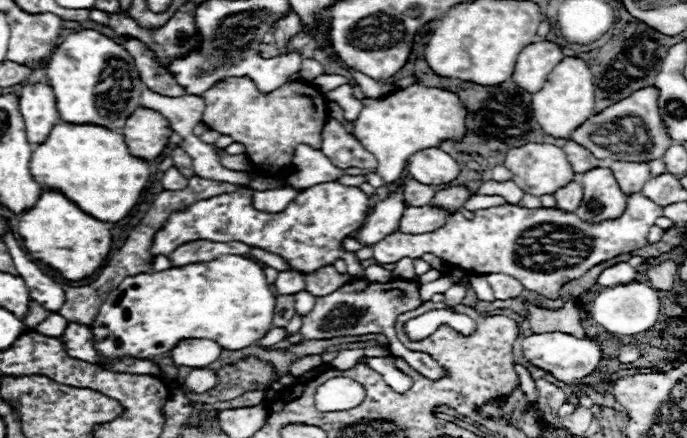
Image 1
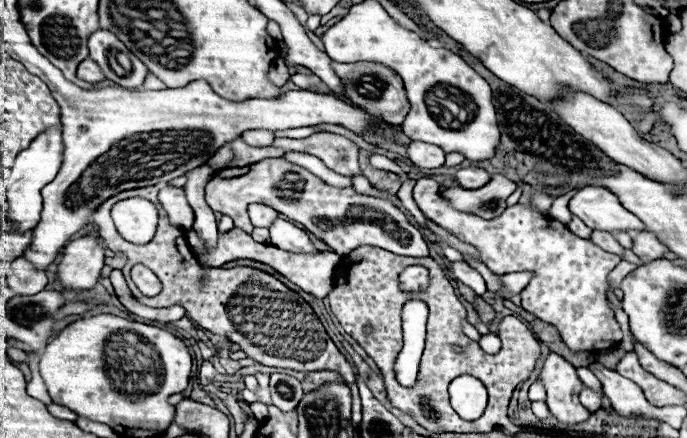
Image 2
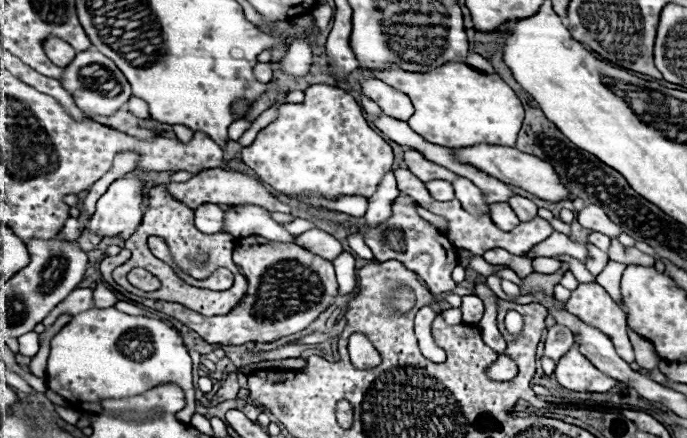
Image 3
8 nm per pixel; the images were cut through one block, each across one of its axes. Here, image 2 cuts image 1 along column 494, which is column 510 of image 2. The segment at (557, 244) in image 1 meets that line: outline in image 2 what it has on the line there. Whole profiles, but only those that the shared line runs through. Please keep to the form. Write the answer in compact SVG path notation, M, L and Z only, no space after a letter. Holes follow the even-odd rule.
M420 178L412 196L426 218L442 226L458 240L472 244L490 272L534 272L530 284L520 294L522 306L538 320L554 324L570 350L599 351L620 342L622 330L606 298L606 292L610 290L606 280L608 272L612 272L612 268L622 260L618 254L606 252L590 240L574 236L568 228L564 228L564 224L522 204L506 208L502 216L492 220L480 220L478 216L456 212L450 204L446 204L446 200L440 200L438 184L430 178Z

